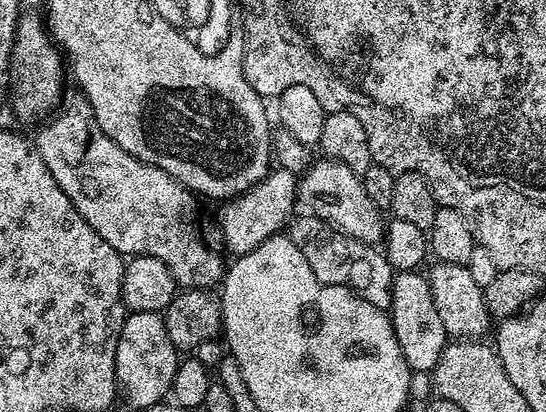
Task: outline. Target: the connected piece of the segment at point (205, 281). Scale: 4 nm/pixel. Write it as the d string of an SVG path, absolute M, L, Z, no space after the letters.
M71 89L71 92L62 96L59 108L55 111L52 119L47 119L43 123L43 128L36 135L33 135L35 147L41 153L41 161L45 161L45 165L49 169L49 173L53 173L53 181L57 181L57 185L61 185L61 189L65 193L65 197L69 197L69 201L73 201L73 205L77 209L77 213L81 213L81 217L85 217L85 221L89 221L89 225L93 225L93 229L97 229L97 233L101 233L101 237L105 237L105 241L109 241L109 245L113 245L113 249L117 249L119 254L124 257L132 255L152 255L161 261L165 261L165 265L169 269L169 273L173 273L176 284L183 289L211 289L222 280L225 274L225 262L223 263L224 252L218 246L207 243L205 236L199 232L199 203L195 192L187 187L181 186L173 177L169 177L169 173L165 173L165 169L157 169L157 165L149 165L143 163L137 157L133 157L125 149L121 149L121 145L117 145L117 141L113 141L105 132L99 128L95 120L93 109L89 105L89 101L78 89Z

